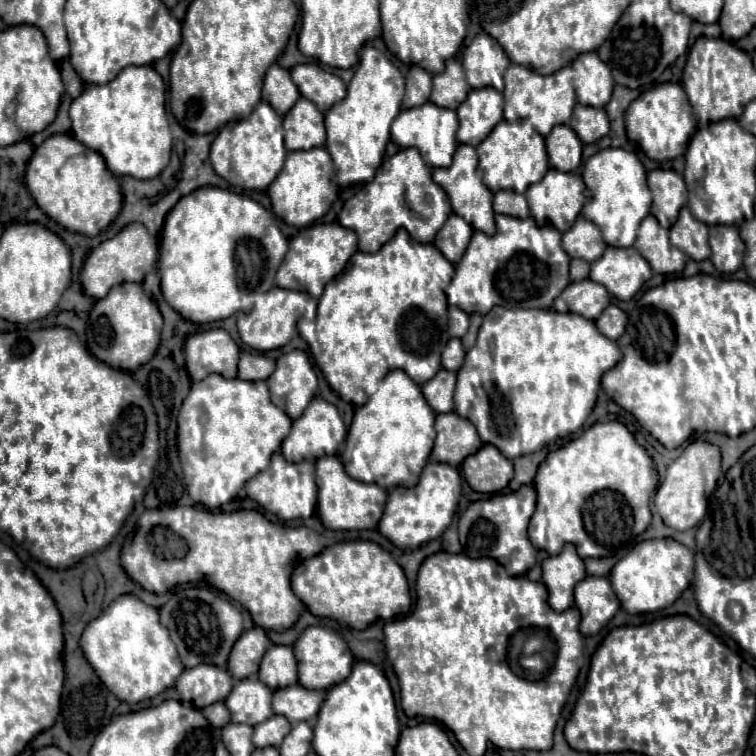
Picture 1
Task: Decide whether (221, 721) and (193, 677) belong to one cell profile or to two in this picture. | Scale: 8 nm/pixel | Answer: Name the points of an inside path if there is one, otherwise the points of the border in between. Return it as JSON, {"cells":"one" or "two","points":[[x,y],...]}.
{"cells":"two","points":[[201,710],[204,709],[206,706],[211,706],[213,703],[225,701]]}

